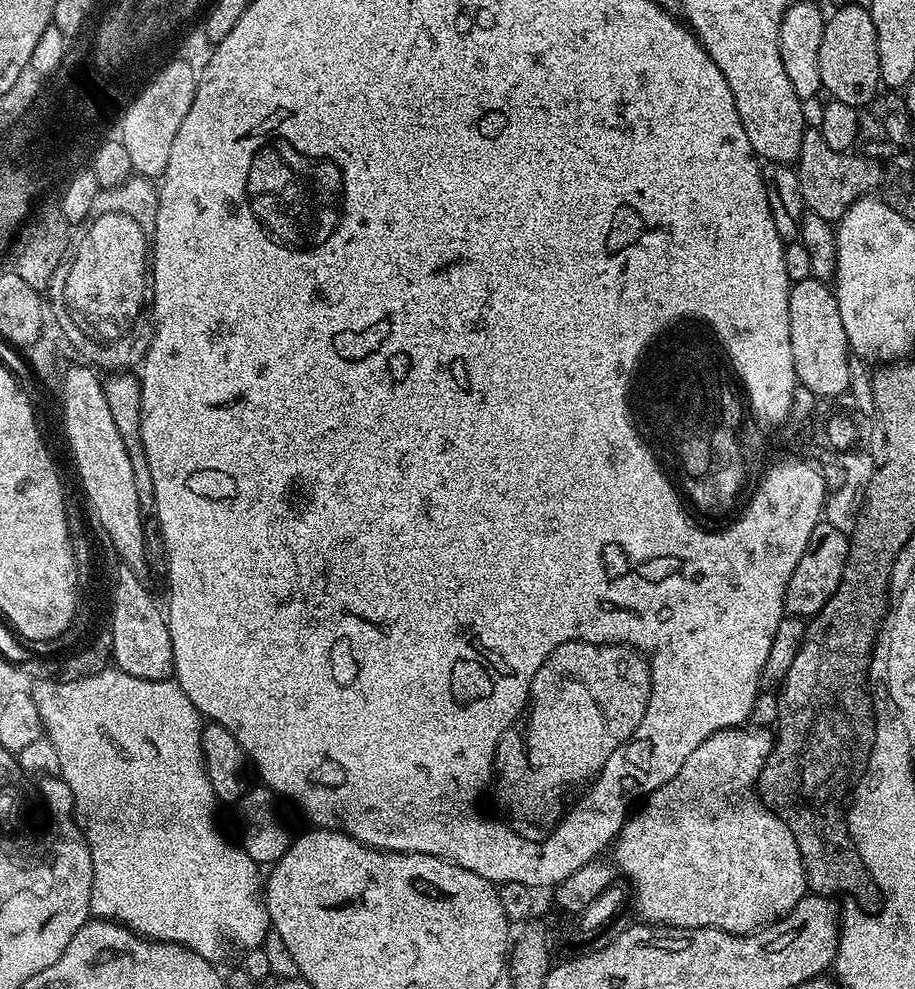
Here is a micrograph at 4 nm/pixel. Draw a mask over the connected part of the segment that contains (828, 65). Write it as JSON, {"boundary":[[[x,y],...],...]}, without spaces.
{"boundary":[[[857,2],[844,4],[833,16],[829,15],[822,30],[822,46],[818,46],[818,74],[821,89],[831,99],[846,102],[846,106],[863,109],[881,91],[880,67],[878,66],[878,30],[874,30],[871,11]]]}

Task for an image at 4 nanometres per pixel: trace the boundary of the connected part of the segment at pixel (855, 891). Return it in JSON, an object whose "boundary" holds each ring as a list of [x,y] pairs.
{"boundary":[[[832,828],[832,832],[796,832],[794,840],[803,858],[808,889],[813,895],[830,898],[834,894],[850,894],[853,901],[861,904],[860,909],[865,916],[876,916],[881,912],[881,899],[872,888],[871,880],[859,869],[854,854],[847,849],[847,841],[844,841],[840,828]]]}

